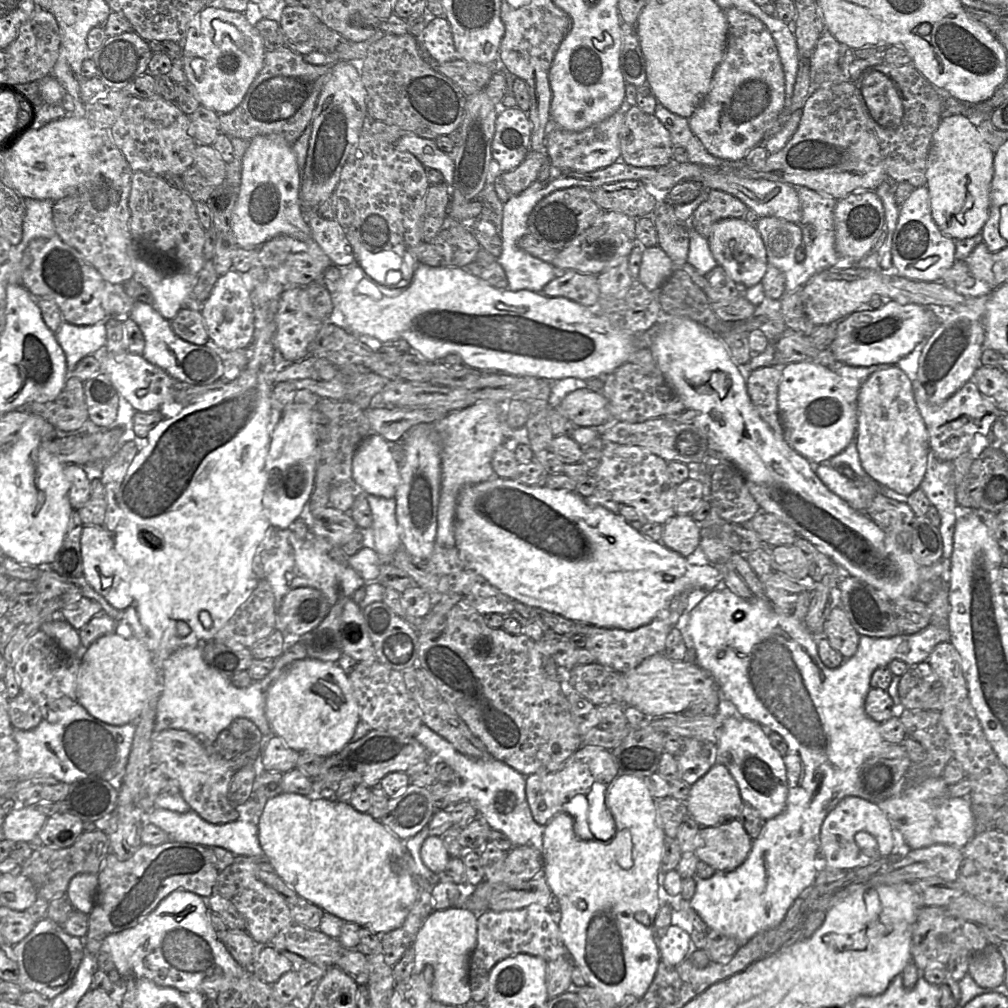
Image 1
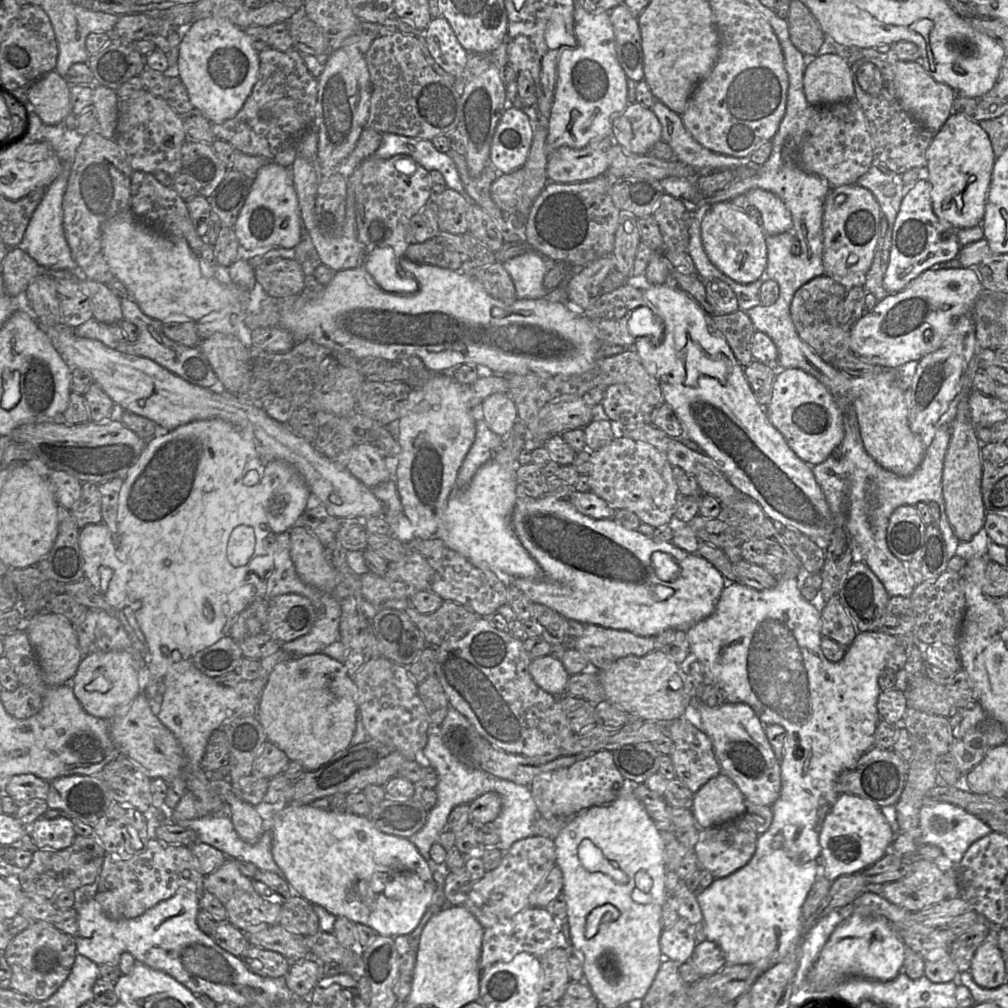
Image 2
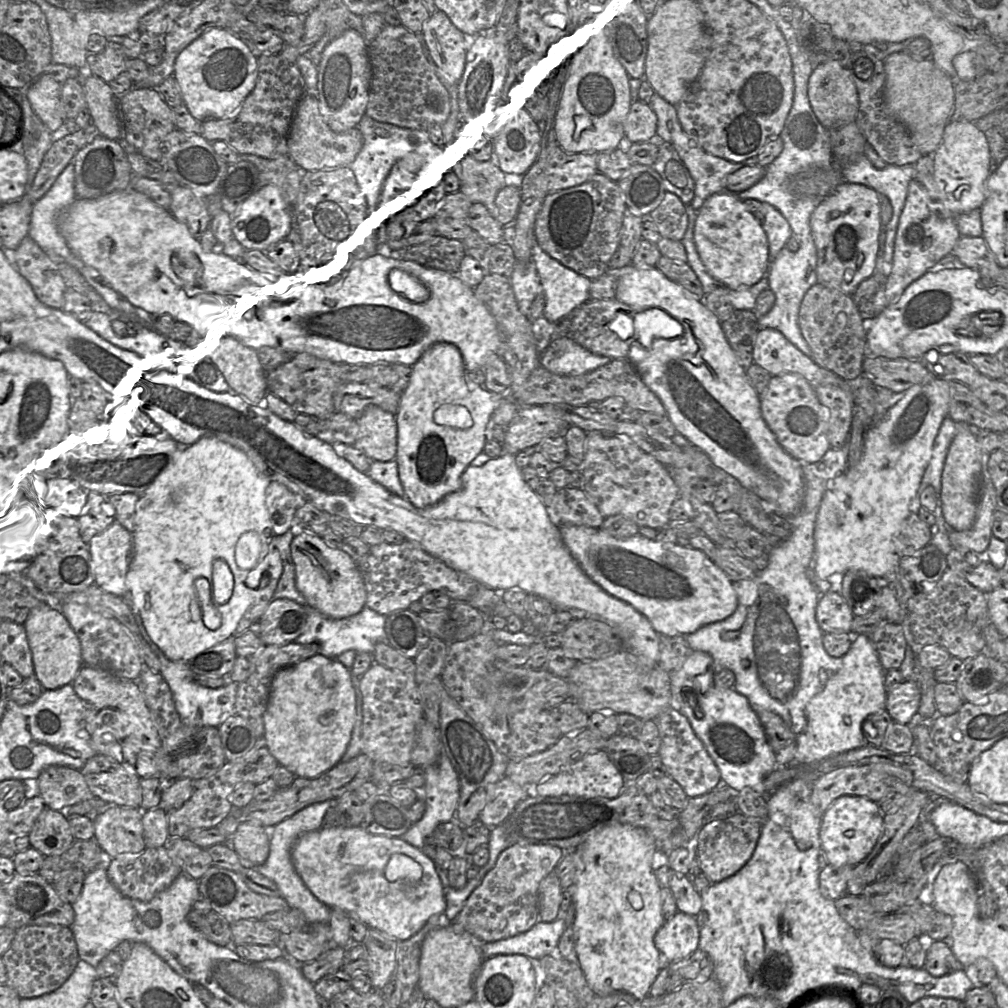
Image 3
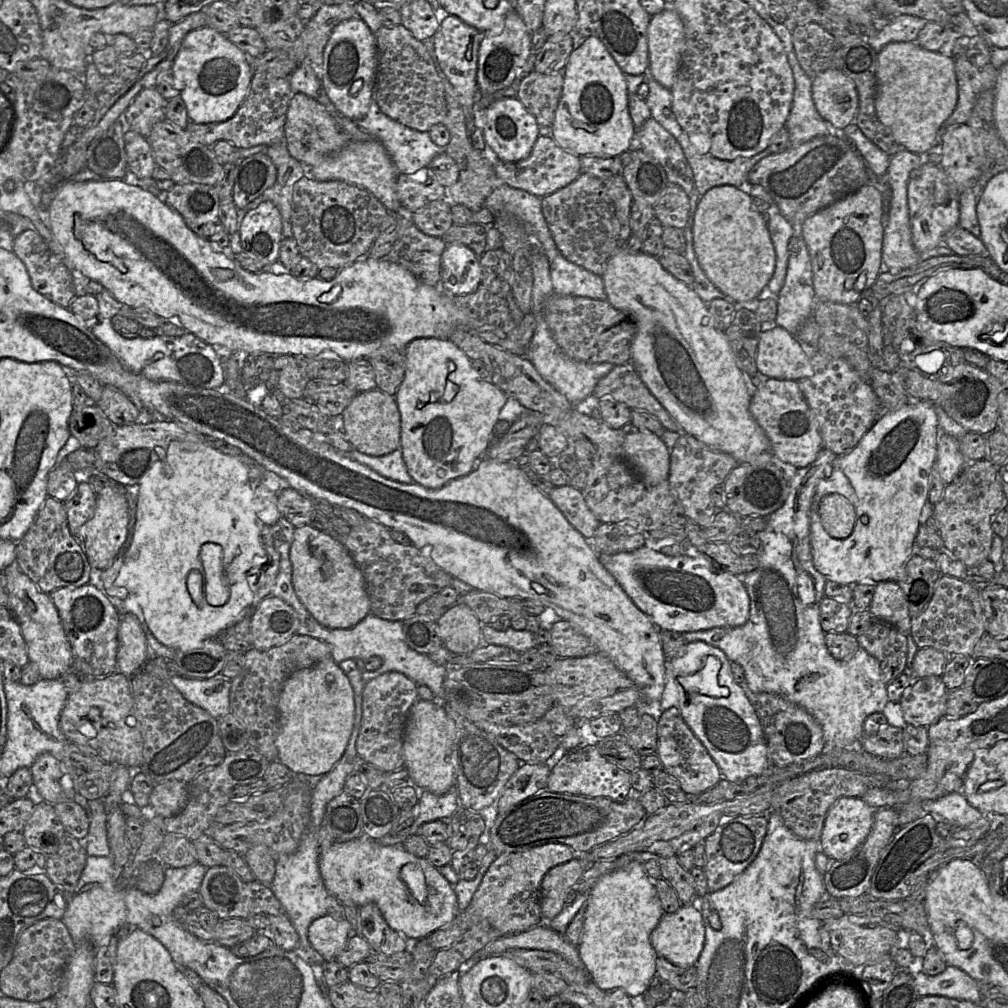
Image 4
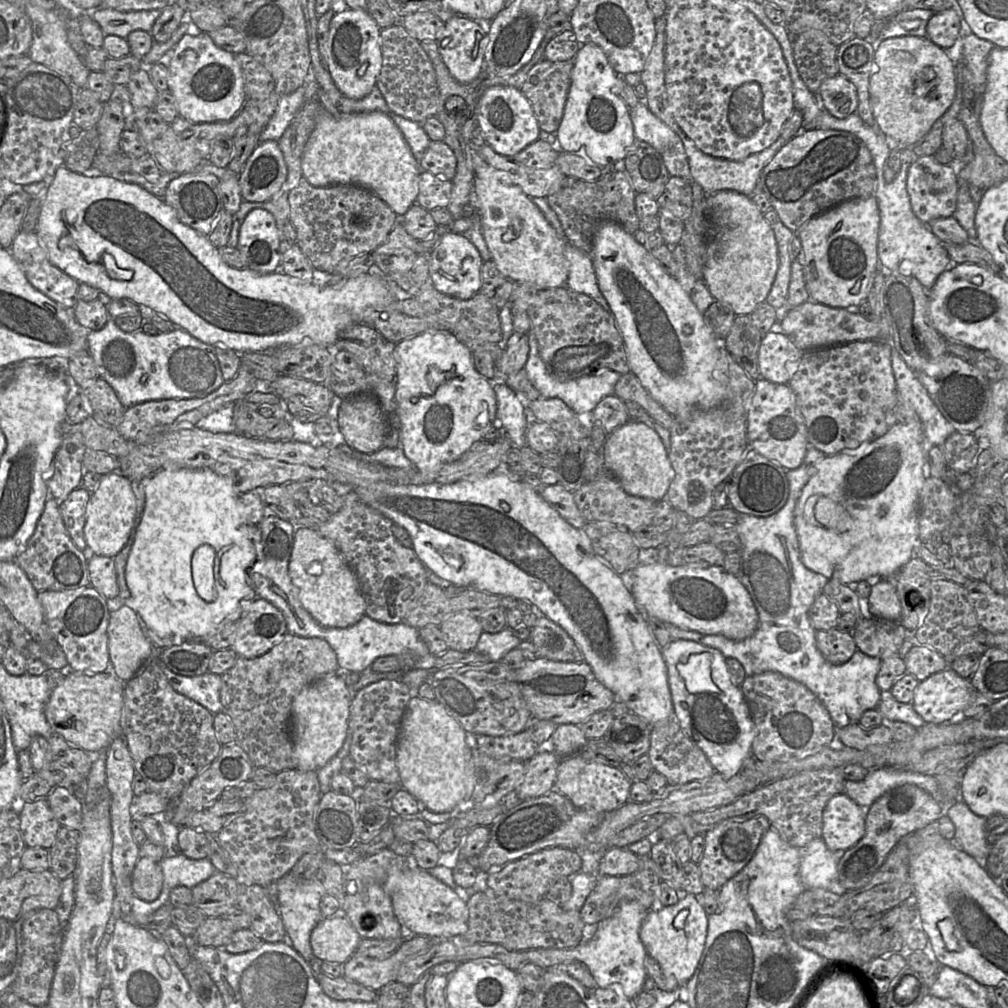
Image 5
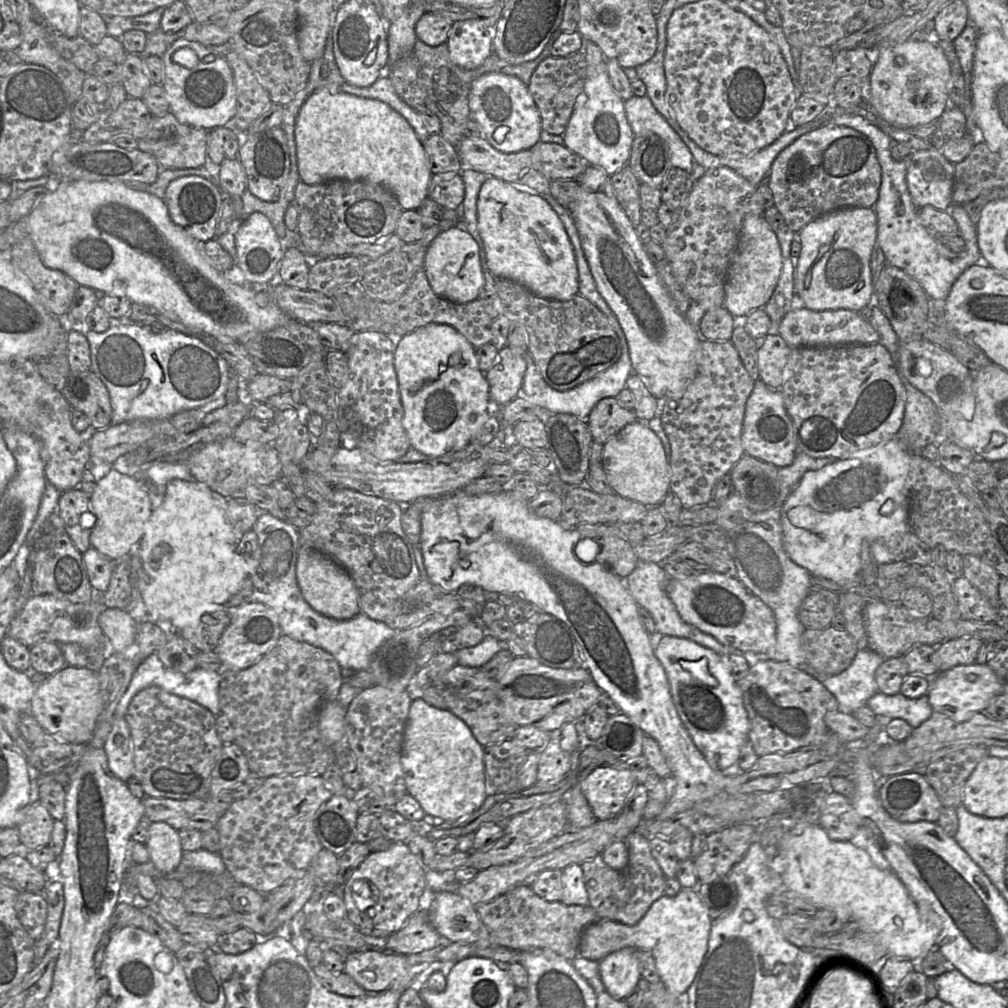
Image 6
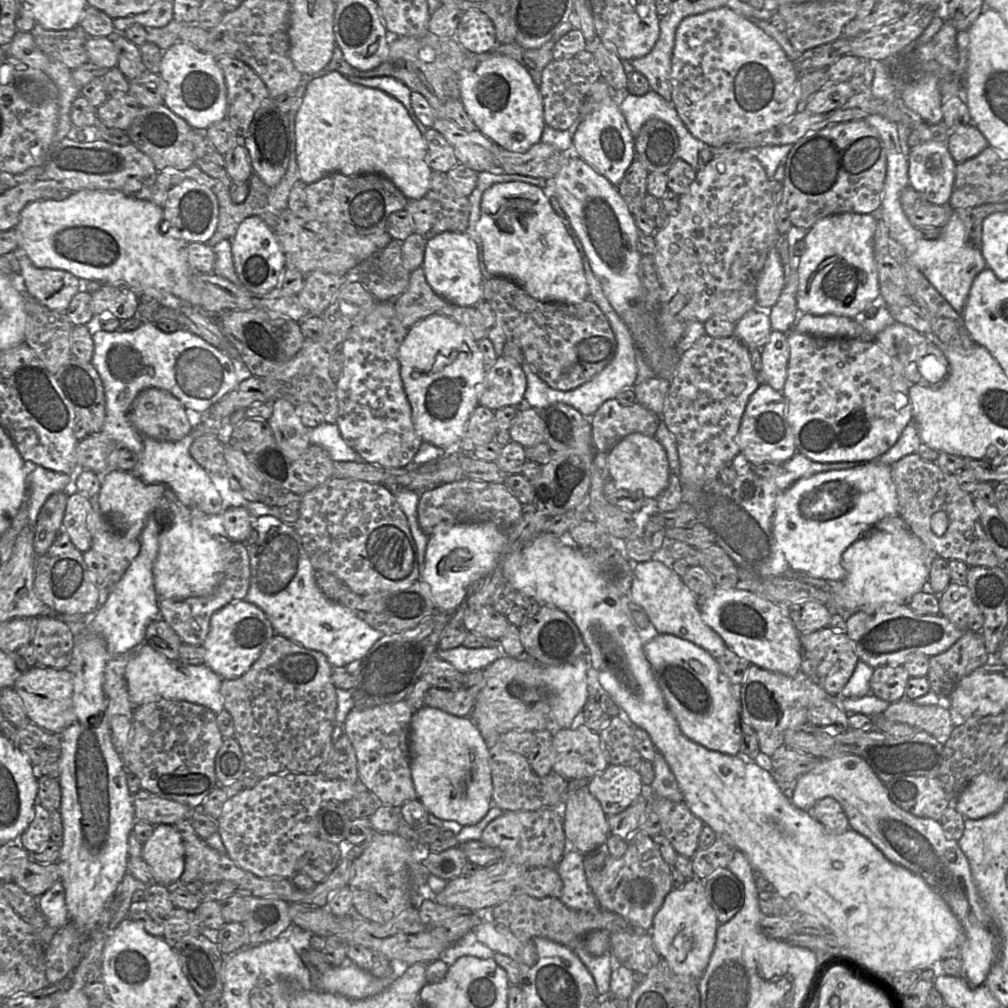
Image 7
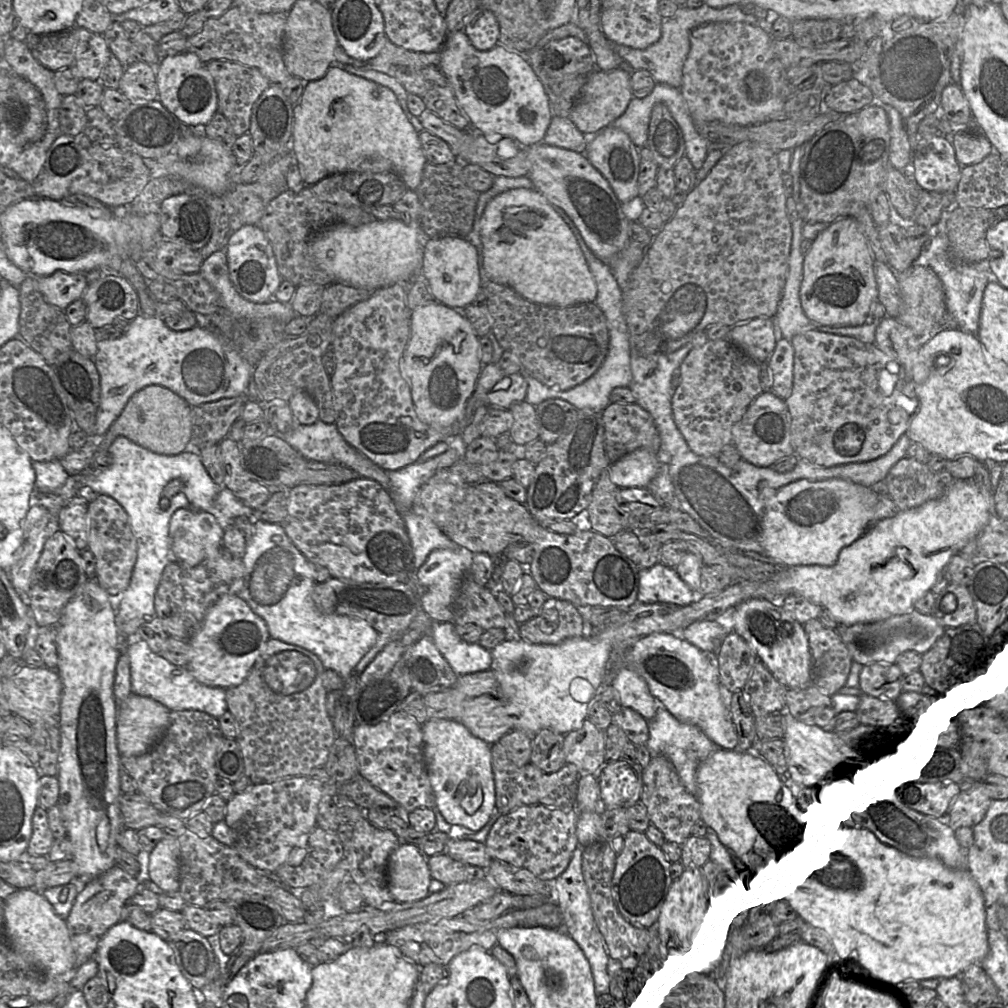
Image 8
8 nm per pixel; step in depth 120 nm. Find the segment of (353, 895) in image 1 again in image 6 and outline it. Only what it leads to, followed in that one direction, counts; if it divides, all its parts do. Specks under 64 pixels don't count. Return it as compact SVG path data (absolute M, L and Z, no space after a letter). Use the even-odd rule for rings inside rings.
M434 892L427 913L443 939L473 943L479 949L491 946L488 931L474 905L457 892Z

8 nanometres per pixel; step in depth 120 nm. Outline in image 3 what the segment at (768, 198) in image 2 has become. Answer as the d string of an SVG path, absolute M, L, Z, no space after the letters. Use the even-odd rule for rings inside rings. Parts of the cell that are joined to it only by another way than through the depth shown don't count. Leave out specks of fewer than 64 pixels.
M762 202L762 212L765 215L762 228L768 239L769 263L771 263L779 251L786 246L793 232L786 218L771 204Z

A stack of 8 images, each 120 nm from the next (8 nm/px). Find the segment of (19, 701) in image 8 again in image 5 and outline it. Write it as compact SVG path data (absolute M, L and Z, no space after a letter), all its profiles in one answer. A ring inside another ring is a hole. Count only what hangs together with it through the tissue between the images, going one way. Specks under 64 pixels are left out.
M111 670L99 673L66 671L61 683L53 688L45 705L44 713L54 734L60 735L71 744L97 754L105 750L112 740L121 734L121 715L124 705L124 682Z

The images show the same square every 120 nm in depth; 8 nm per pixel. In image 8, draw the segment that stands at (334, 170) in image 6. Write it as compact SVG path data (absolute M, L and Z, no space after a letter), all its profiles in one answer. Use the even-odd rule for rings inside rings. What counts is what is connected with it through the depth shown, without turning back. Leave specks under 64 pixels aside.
M330 66L325 76L309 81L297 104L293 106L293 152L301 176L311 186L337 173L370 171L394 172L409 190L421 182L426 164L419 133L409 122L394 92L386 86Z

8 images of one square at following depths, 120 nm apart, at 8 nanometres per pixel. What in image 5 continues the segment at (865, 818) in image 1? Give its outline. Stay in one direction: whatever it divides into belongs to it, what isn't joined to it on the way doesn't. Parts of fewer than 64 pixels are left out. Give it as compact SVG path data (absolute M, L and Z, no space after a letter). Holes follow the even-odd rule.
M841 793L833 796L822 814L822 839L832 852L845 852L865 833L865 809Z

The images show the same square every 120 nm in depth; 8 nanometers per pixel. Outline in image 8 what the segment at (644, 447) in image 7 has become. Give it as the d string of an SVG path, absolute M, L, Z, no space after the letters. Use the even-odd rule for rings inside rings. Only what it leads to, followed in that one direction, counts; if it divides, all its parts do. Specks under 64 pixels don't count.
M637 449L624 455L610 464L611 481L618 488L646 488L658 472L658 455L647 449Z

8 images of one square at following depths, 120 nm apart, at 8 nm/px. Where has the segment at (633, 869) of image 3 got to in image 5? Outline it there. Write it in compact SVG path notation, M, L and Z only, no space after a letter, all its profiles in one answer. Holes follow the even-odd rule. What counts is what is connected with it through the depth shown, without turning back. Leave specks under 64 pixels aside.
M637 901L621 903L613 915L597 923L597 931L591 940L572 949L532 949L524 950L525 962L542 968L582 962L593 975L598 988L619 989L629 999L643 990L647 978L644 960L646 949L639 937L640 927L650 910Z

